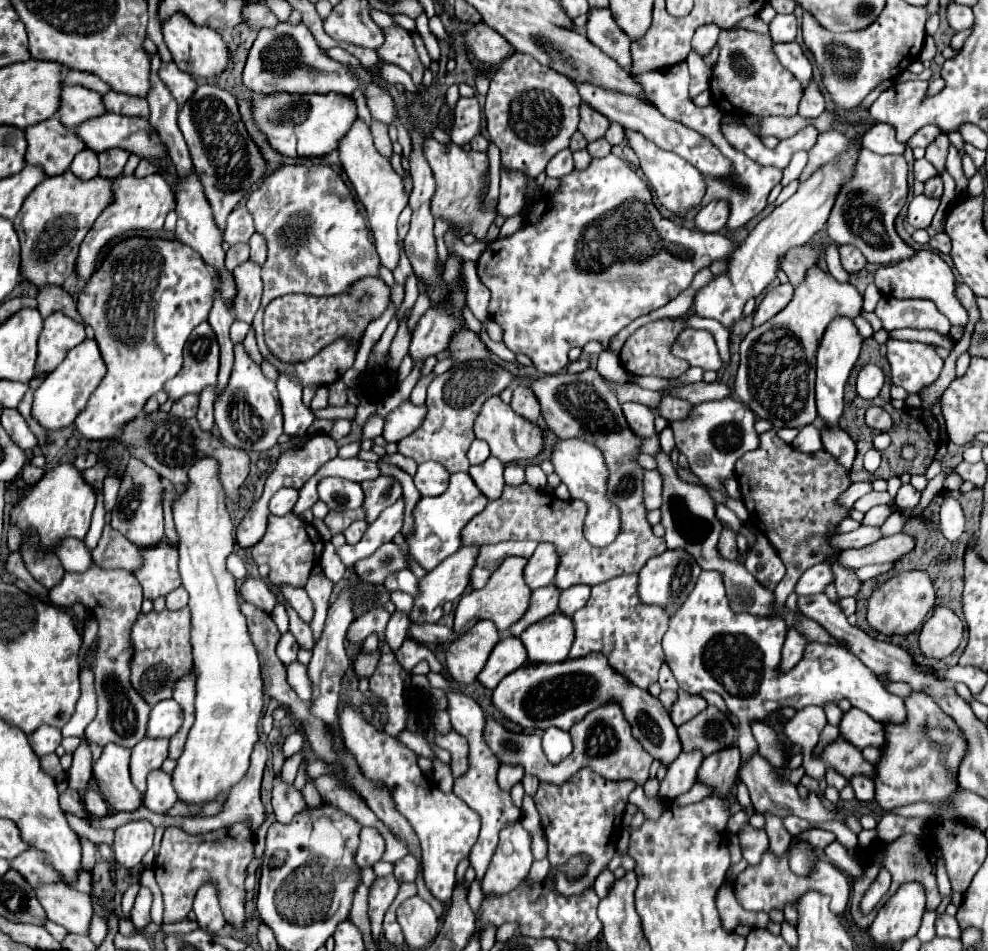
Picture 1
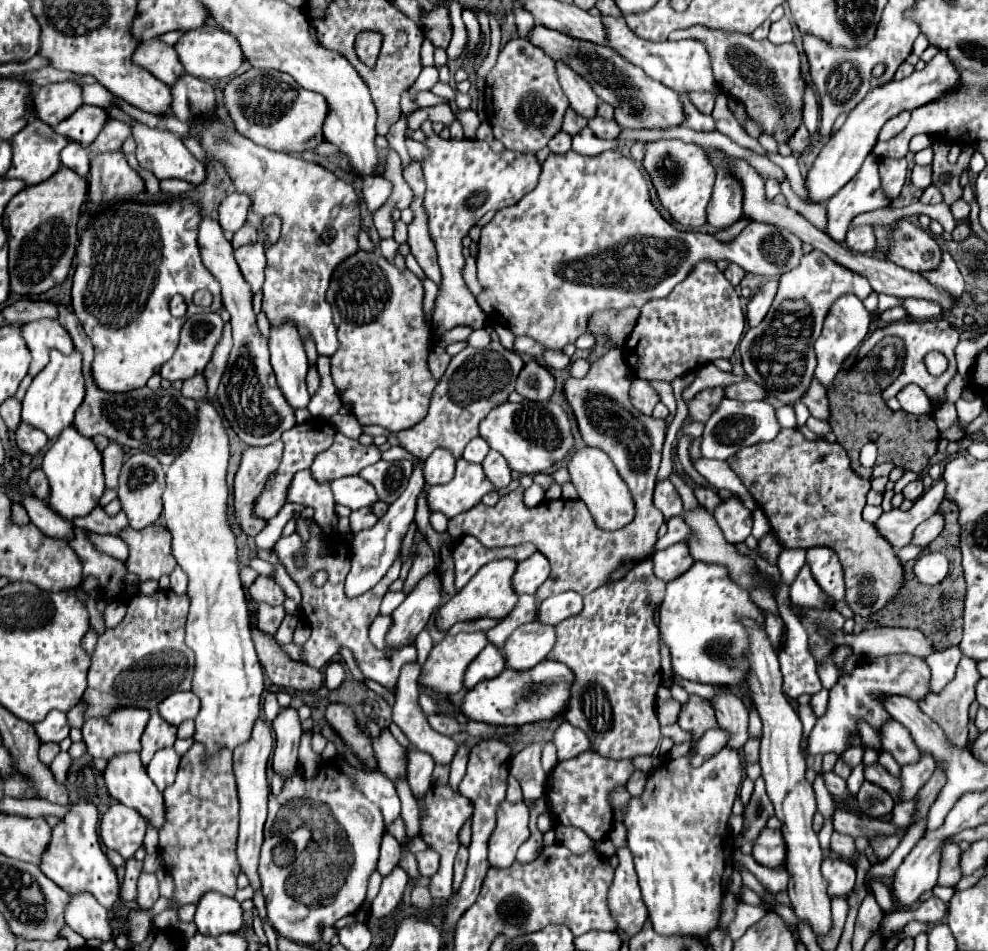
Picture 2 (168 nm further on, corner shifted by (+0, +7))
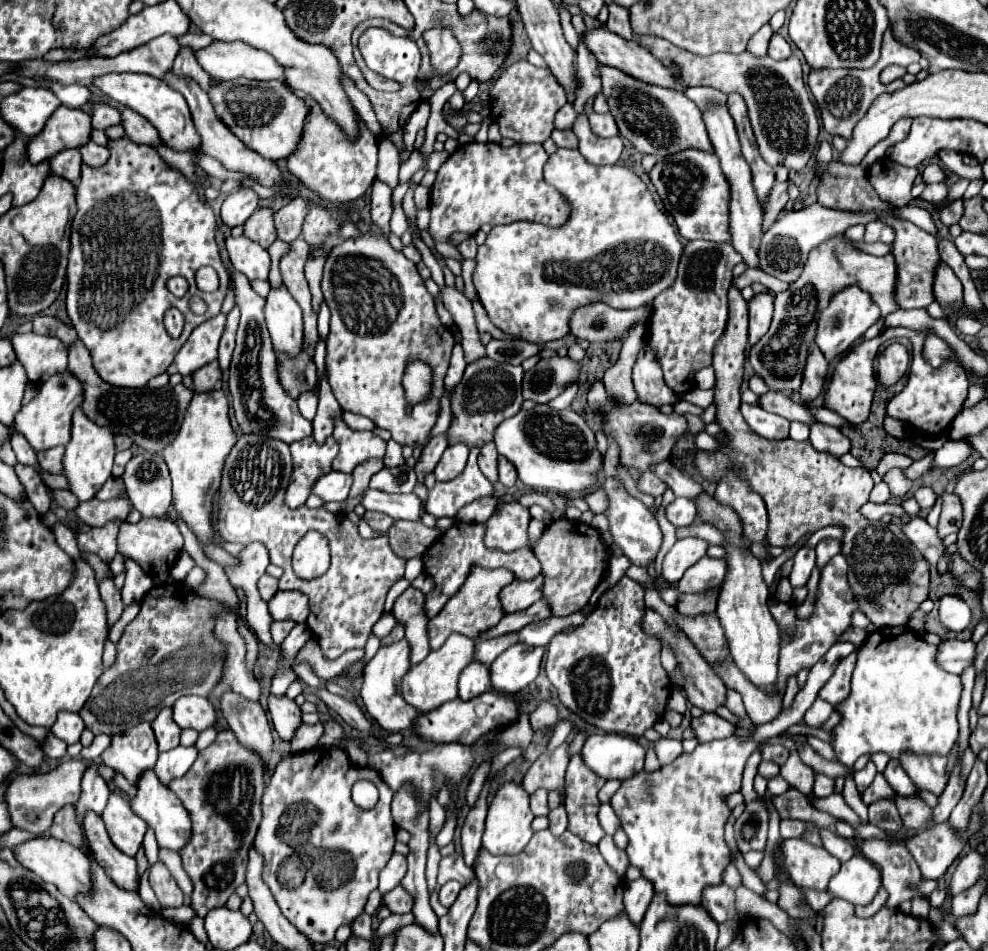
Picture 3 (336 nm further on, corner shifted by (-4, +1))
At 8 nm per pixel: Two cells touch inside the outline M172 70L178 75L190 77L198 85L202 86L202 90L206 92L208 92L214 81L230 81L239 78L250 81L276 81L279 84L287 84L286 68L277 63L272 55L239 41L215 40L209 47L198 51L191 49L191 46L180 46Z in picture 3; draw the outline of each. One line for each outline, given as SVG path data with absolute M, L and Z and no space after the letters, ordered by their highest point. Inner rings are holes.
M215 40L209 47L195 51L195 54L198 64L211 75L215 82L243 78L250 81L276 81L279 84L287 84L286 68L277 63L272 55L250 47L246 43Z
M180 46L178 55L174 59L172 70L178 75L188 76L202 86L202 90L208 92L213 85L213 78L198 64L195 50L191 46Z

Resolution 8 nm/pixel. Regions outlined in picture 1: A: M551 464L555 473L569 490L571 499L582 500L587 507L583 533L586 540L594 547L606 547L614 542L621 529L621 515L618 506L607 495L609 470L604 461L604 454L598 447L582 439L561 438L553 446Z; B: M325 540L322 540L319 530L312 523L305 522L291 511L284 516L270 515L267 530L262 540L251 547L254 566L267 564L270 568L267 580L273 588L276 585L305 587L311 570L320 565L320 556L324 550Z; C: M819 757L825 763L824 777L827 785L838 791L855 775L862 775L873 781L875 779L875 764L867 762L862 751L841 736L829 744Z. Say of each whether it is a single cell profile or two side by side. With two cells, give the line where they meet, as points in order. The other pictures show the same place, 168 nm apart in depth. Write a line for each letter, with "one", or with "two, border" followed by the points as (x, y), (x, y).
A: one
B: one
C: two, border (826, 767), (832, 766), (847, 781)

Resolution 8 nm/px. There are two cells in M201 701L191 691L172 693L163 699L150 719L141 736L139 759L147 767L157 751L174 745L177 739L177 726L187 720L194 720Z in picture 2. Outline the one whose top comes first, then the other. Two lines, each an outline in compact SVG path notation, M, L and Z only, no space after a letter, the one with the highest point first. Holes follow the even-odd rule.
M191 691L172 693L157 706L159 718L170 726L178 726L187 720L194 720L201 701Z
M157 709L152 711L141 736L139 759L142 766L147 767L157 751L172 747L176 739L177 726L170 726L169 723L163 722L163 719L159 718Z

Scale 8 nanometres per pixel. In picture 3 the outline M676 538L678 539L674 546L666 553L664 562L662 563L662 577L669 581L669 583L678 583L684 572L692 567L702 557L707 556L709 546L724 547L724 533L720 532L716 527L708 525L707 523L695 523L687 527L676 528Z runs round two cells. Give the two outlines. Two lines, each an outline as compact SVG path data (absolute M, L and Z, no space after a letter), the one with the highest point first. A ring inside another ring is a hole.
M695 523L687 527L676 528L676 538L685 539L688 537L698 537L708 541L709 546L724 547L724 533L720 532L716 527L708 525L707 523Z
M698 537L678 539L663 559L662 577L671 584L678 583L689 567L707 556L708 548L708 541Z

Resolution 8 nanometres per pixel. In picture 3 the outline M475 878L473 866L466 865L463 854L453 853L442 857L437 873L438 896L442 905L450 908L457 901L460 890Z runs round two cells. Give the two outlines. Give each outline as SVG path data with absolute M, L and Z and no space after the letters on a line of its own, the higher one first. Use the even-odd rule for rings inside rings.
M453 853L449 857L442 857L437 873L437 886L445 885L448 881L458 881L462 888L475 878L473 866L466 865L463 854Z
M454 880L448 881L445 885L439 886L437 892L442 905L446 908L450 908L450 906L457 901L458 894L460 894L461 889L462 885L460 885L458 881Z

